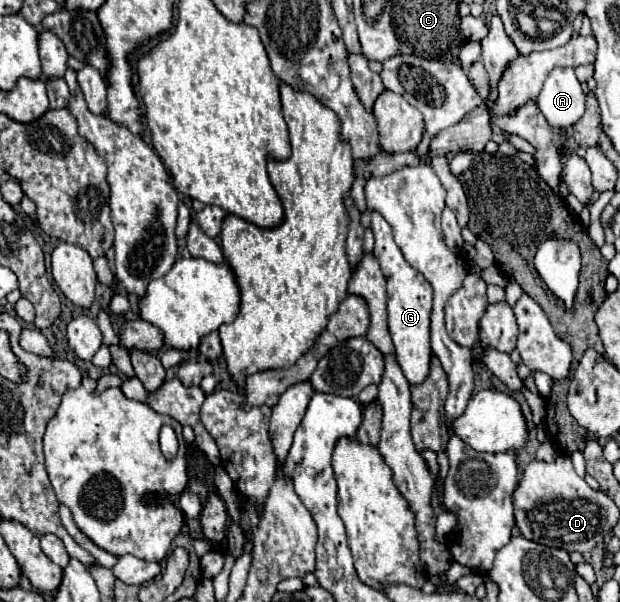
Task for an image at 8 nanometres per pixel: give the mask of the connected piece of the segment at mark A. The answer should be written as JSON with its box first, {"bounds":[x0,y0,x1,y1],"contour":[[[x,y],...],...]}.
{"bounds":[537,68,585,128],"contour":[[[555,68],[549,72],[537,96],[537,106],[555,128],[569,128],[583,116],[585,94],[573,68]]]}

